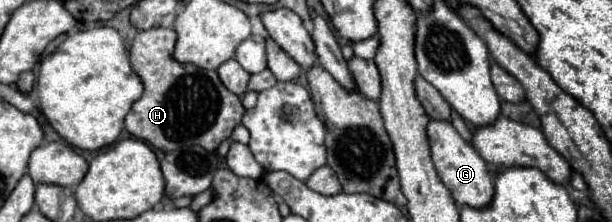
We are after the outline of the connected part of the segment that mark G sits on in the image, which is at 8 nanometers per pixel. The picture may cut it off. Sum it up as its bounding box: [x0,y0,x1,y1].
[426,118,490,206]

